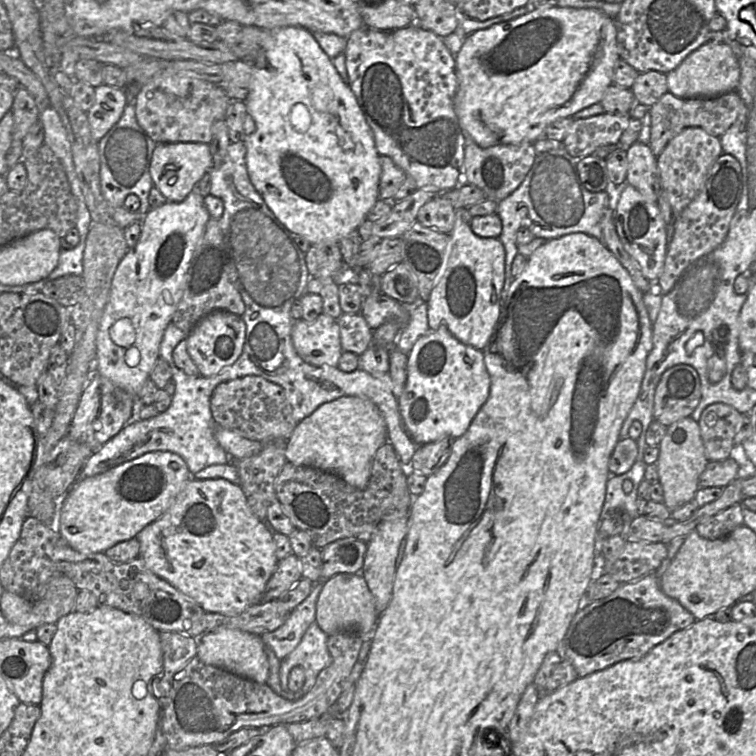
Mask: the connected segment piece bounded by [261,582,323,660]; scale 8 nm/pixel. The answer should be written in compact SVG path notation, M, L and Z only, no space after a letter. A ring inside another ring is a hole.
M322 582L314 583L310 594L291 611L279 628L261 635L265 645L273 650L279 660L296 648L308 627L316 621L316 602L322 586Z

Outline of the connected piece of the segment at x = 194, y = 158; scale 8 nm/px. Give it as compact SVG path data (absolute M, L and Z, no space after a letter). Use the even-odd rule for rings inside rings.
M201 142L158 143L149 166L153 186L170 202L181 202L212 168L210 146Z

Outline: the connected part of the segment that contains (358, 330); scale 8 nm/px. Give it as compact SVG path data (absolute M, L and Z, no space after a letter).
M342 313L336 320L340 329L343 351L353 352L360 356L371 345L373 330L361 313Z

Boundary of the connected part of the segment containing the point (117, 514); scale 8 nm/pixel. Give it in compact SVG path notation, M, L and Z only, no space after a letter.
M169 451L148 452L104 473L80 477L68 490L62 504L59 532L68 545L79 552L105 552L119 542L136 537L147 525L160 518L191 477L184 459Z

